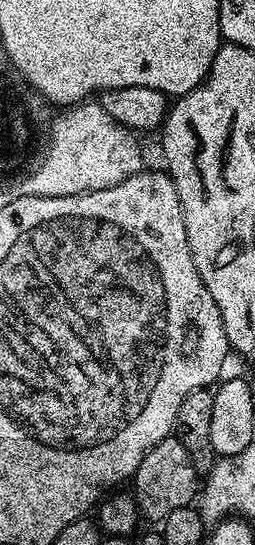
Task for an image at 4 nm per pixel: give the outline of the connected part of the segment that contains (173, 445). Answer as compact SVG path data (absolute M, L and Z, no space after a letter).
M172 435L163 438L147 455L143 455L143 463L139 463L136 473L131 478L132 496L137 502L140 516L149 521L164 522L171 511L179 511L184 505L192 506L199 493L199 474L191 463L191 455L187 455L187 447L179 443Z

